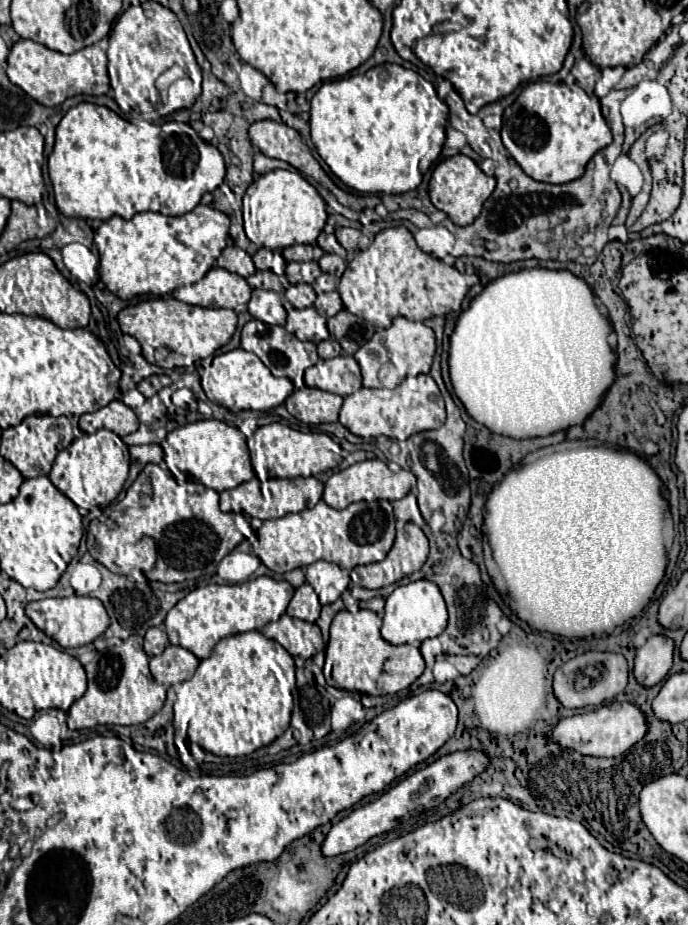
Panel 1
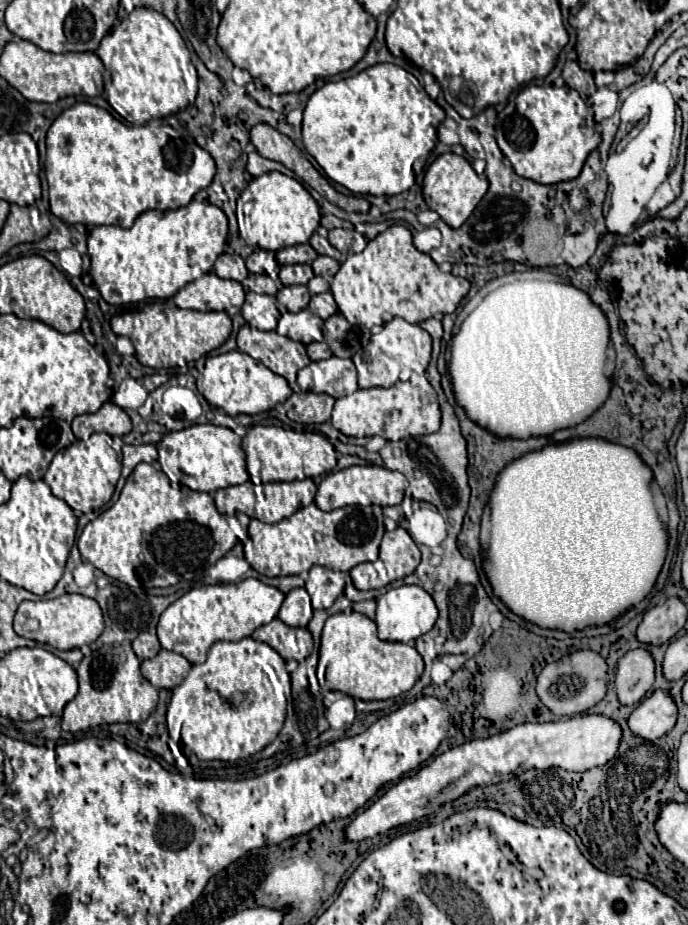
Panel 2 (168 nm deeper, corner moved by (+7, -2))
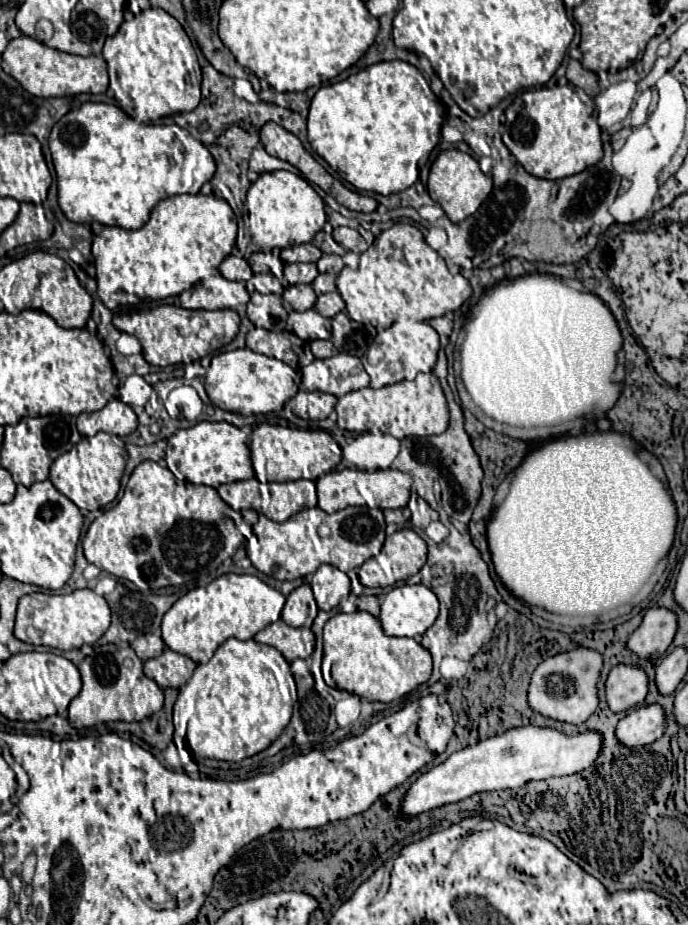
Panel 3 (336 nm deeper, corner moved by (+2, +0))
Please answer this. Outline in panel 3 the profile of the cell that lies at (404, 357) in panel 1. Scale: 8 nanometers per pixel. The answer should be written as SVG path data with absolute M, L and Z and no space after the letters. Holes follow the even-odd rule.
M407 317L397 319L389 329L383 329L363 357L363 365L367 375L371 377L371 387L379 389L385 385L393 385L399 381L413 381L419 373L432 373L439 351L439 335L437 331L421 321L413 321Z

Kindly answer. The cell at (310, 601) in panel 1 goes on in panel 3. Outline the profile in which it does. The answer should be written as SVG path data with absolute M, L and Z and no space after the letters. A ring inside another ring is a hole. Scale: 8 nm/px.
M307 583L297 587L289 597L281 611L281 619L291 627L311 627L313 619L317 617L317 603L313 591Z

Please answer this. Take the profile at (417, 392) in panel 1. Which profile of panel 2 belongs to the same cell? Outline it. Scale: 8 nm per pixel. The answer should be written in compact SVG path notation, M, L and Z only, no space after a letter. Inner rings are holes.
M412 375L408 381L384 389L358 389L356 393L336 399L332 411L332 425L350 437L382 435L388 441L400 441L408 435L428 435L440 429L440 405L434 387L424 375Z

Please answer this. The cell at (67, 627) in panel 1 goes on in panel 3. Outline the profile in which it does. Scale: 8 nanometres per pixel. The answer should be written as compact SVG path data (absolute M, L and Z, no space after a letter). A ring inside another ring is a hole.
M77 589L69 595L49 595L49 593L31 593L23 595L17 607L15 637L33 643L47 645L53 649L79 649L81 645L93 645L109 627L111 609L101 595L95 595L91 589Z

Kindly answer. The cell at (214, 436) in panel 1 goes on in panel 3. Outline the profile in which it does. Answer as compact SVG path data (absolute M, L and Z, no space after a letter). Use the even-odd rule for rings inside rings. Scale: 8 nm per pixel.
M201 421L193 427L179 429L167 443L165 452L167 467L180 481L209 485L217 489L223 483L245 481L255 477L251 465L251 453L249 453L249 437L231 423Z

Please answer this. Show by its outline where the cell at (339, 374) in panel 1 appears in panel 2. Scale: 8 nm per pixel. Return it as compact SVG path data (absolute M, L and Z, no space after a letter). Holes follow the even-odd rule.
M340 357L311 362L297 373L297 383L304 393L326 393L334 399L352 395L358 389L358 377L352 359Z

